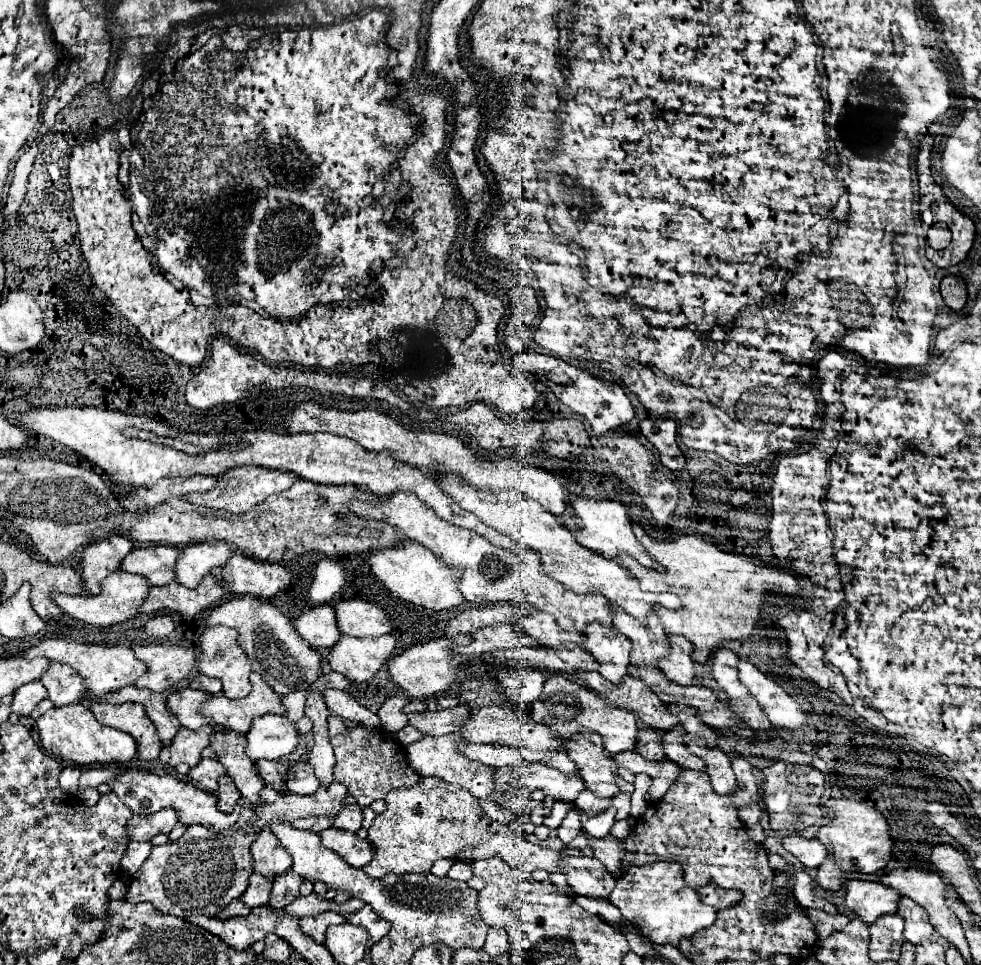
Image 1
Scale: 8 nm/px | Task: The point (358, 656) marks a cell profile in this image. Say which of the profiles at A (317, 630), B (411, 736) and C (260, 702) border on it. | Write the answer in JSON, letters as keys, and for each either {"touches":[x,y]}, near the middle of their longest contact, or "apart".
{"A":{"touches":[335,642]},"B":"apart","C":"apart"}

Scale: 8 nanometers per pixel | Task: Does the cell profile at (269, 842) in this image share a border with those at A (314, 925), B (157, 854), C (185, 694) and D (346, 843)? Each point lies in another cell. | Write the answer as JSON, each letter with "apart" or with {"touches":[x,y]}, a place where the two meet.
{"A":"apart","B":{"touches":[250,852]},"C":"apart","D":"apart"}

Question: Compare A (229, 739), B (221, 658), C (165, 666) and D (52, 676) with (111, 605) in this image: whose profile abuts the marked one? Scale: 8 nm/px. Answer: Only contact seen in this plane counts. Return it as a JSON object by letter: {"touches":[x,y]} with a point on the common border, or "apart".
{"A":"apart","B":"apart","C":"apart","D":"apart"}

